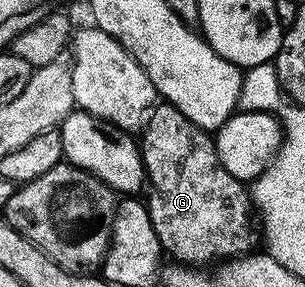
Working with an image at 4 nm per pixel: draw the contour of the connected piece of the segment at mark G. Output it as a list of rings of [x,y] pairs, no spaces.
[[[164,102],[158,103],[150,112],[148,121],[140,133],[139,147],[141,150],[141,159],[145,161],[145,174],[147,177],[149,200],[147,199],[147,207],[151,214],[151,226],[155,226],[155,234],[159,238],[162,249],[166,253],[169,252],[174,256],[176,263],[181,266],[209,266],[212,260],[216,262],[225,262],[230,258],[243,256],[254,251],[253,248],[259,244],[259,228],[255,223],[255,205],[251,199],[251,192],[242,181],[235,179],[231,174],[227,174],[227,170],[223,170],[223,162],[219,162],[219,154],[217,153],[217,141],[210,133],[204,132],[199,126],[195,126],[195,122],[191,122],[191,118],[187,118],[187,114],[183,114],[173,104]]]

